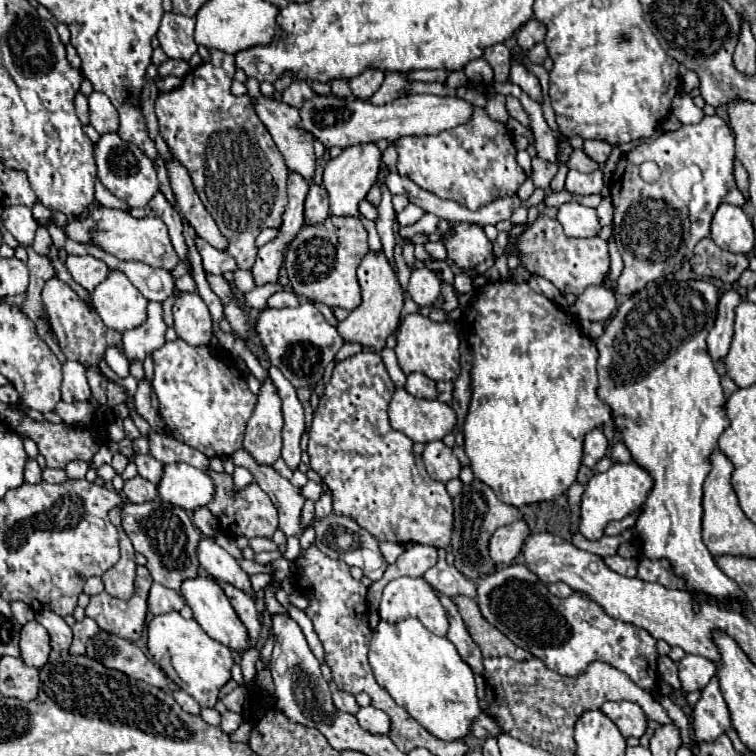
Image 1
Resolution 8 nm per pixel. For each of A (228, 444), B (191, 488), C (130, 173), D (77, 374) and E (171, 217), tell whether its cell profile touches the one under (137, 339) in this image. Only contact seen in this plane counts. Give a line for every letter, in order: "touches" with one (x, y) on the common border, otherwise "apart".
A: touches (158, 348)
B: apart
C: apart
D: apart
E: apart

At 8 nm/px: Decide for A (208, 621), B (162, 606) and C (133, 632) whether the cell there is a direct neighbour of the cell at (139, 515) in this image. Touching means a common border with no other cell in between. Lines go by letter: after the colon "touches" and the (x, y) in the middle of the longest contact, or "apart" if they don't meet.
A: touches (188, 579)
B: touches (167, 587)
C: touches (150, 573)

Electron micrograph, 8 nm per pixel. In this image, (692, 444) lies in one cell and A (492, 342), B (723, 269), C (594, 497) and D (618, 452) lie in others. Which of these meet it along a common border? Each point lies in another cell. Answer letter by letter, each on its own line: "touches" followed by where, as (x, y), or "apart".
A: touches (598, 394)
B: touches (706, 279)
C: touches (652, 479)
D: touches (627, 448)

